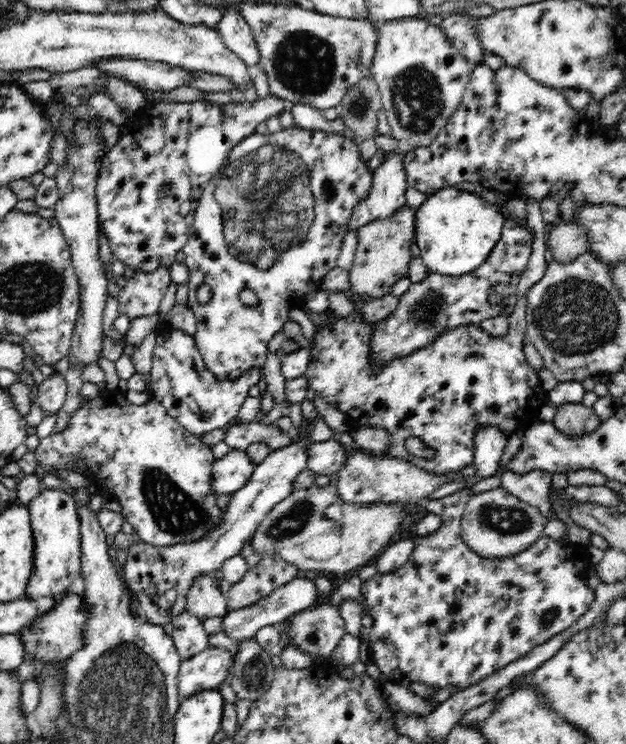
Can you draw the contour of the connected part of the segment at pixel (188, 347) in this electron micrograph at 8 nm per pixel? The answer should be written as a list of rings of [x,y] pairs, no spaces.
[[[164,328],[152,352],[149,394],[188,432],[198,435],[225,428],[248,398],[248,389],[260,380],[260,368],[250,368],[240,378],[219,379],[208,370],[195,338],[184,331]]]

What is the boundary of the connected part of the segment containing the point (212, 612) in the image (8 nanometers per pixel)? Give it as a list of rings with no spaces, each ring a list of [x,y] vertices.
[[[212,575],[200,576],[191,585],[186,596],[186,611],[190,611],[202,622],[208,618],[226,616],[226,595],[219,590],[219,580]]]

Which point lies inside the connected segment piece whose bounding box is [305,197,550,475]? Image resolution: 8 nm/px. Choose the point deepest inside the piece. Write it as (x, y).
(442, 393)

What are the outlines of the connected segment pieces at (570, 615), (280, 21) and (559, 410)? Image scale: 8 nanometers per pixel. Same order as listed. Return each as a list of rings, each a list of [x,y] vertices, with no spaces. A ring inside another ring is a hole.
[[[466,488],[460,489],[458,492],[444,496],[440,500],[430,500],[426,504],[426,509],[434,515],[440,516],[442,519],[442,525],[438,527],[436,532],[429,534],[428,536],[413,536],[414,550],[408,559],[398,570],[394,570],[389,574],[374,574],[370,580],[366,580],[362,583],[361,596],[365,598],[365,612],[372,617],[373,625],[370,629],[370,633],[367,641],[369,642],[369,650],[373,661],[376,666],[381,670],[381,674],[386,675],[395,682],[420,682],[425,684],[428,688],[433,688],[438,691],[446,686],[455,686],[457,691],[462,688],[468,688],[468,686],[474,686],[478,684],[480,680],[488,678],[490,674],[494,674],[496,670],[508,666],[510,662],[522,658],[524,654],[528,654],[532,648],[548,642],[550,638],[554,638],[556,634],[568,630],[570,626],[576,624],[576,620],[586,614],[594,602],[595,591],[588,586],[586,582],[586,562],[580,558],[578,552],[574,552],[572,548],[566,548],[566,544],[562,544],[559,541],[554,541],[547,535],[538,538],[530,548],[526,548],[524,552],[516,554],[516,556],[508,556],[508,558],[482,558],[480,555],[473,552],[472,549],[463,541],[461,535],[461,519],[465,512],[467,503],[470,501],[470,496],[473,495],[472,490]],[[547,612],[555,612],[553,617],[553,623],[547,629],[542,629],[541,620],[544,614]]]
[[[260,3],[224,4],[221,10],[236,6],[250,26],[260,53],[259,66],[268,77],[271,95],[291,106],[304,104],[320,111],[334,108],[344,94],[362,77],[371,74],[378,34],[370,19],[340,18],[304,10],[297,4],[271,5]]]
[[[580,402],[557,405],[552,423],[566,437],[580,437],[594,432],[602,421],[593,407],[586,407]]]

